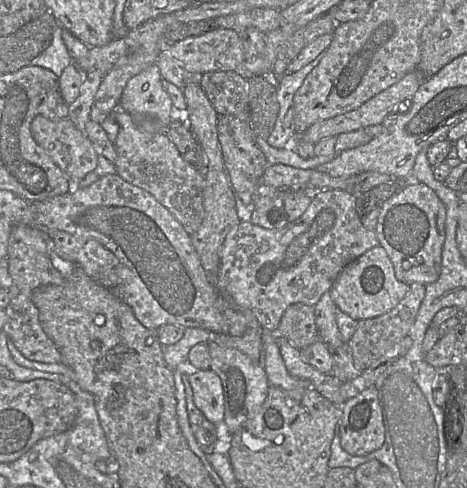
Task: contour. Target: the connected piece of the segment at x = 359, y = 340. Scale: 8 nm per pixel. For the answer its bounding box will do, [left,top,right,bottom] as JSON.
[345,282,426,372]

